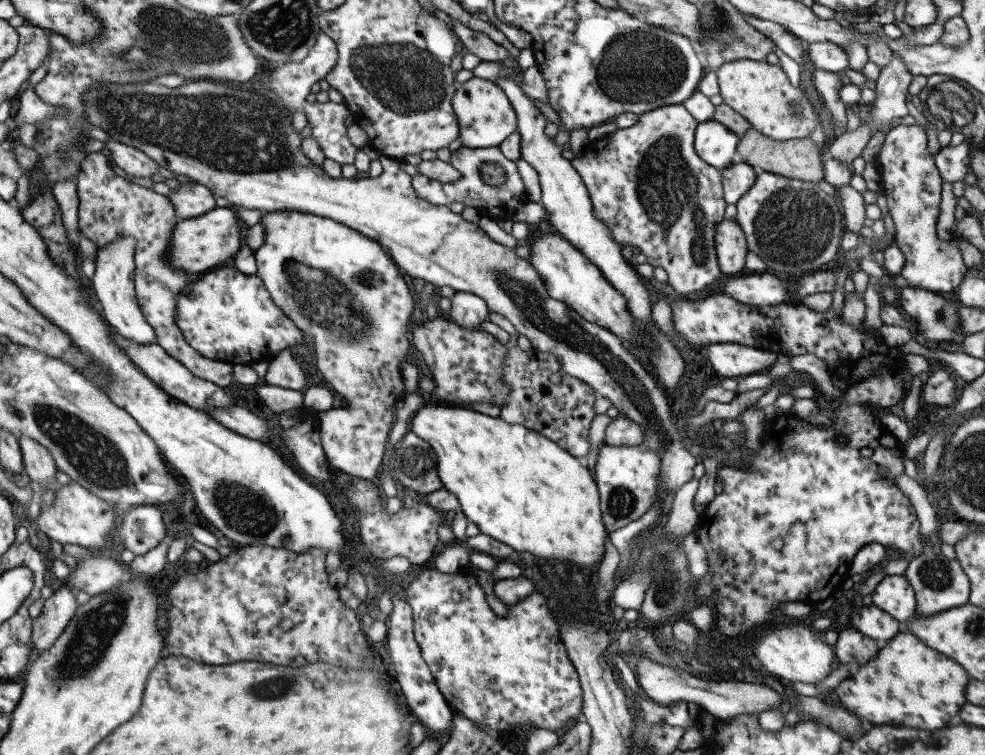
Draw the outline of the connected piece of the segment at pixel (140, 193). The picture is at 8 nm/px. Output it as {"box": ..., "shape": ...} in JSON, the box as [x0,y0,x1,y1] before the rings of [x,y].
{"box":[77,152,233,387],"shape":[[[101,152],[88,154],[81,162],[80,172],[77,174],[77,193],[77,226],[86,238],[95,242],[97,250],[121,236],[130,235],[136,239],[135,295],[146,322],[154,329],[155,342],[169,356],[180,361],[194,376],[221,387],[228,386],[233,380],[233,365],[200,356],[190,343],[186,342],[175,323],[178,293],[193,281],[196,275],[176,270],[166,263],[165,254],[169,251],[169,240],[174,225],[179,221],[170,199],[116,175],[108,165],[107,157]]]}

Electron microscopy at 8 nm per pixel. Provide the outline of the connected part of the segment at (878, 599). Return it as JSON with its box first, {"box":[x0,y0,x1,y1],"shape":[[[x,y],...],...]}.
{"box":[872,575,917,625],"shape":[[[888,575],[872,592],[873,603],[905,625],[915,616],[917,600],[914,590],[903,575]]]}

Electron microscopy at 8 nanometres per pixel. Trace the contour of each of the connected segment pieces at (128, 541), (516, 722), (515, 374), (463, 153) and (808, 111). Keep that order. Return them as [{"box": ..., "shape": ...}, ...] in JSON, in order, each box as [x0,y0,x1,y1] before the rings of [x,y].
[{"box":[115,505,166,556],"shape":[[[132,505],[122,514],[120,524],[115,526],[116,538],[135,556],[147,554],[166,538],[162,516],[154,505]]]},{"box":[403,570,583,736],"shape":[[[424,570],[418,578],[410,584],[408,590],[404,592],[403,600],[411,606],[413,616],[413,635],[417,643],[421,646],[422,658],[430,667],[431,673],[437,682],[438,690],[444,695],[449,707],[459,719],[466,715],[478,728],[478,723],[486,724],[492,728],[492,735],[499,736],[500,733],[509,726],[532,726],[533,729],[543,728],[562,734],[572,723],[579,720],[580,713],[583,712],[583,694],[580,685],[579,674],[569,659],[565,644],[562,642],[559,632],[559,624],[556,622],[556,615],[548,609],[543,594],[538,591],[529,594],[524,600],[519,600],[516,604],[508,604],[508,614],[500,617],[492,611],[486,601],[486,593],[475,580],[472,574],[465,570],[457,573],[442,573],[438,570]]]},{"box":[499,344,597,458],"shape":[[[509,344],[508,356],[502,365],[502,380],[509,384],[511,391],[505,405],[501,406],[499,417],[510,424],[540,431],[568,454],[579,458],[590,450],[590,425],[597,415],[594,411],[596,391],[581,378],[568,373],[563,375],[559,384],[552,383],[550,376],[562,367],[554,354],[538,352],[534,347],[524,352],[518,345]]]},{"box":[413,147,527,222],"shape":[[[461,147],[456,153],[452,152],[450,164],[460,171],[461,177],[456,182],[440,182],[422,174],[413,176],[413,187],[420,198],[434,206],[450,207],[452,202],[462,202],[467,208],[477,209],[497,222],[512,218],[519,206],[527,202],[526,188],[515,161],[508,162],[499,147]]]},{"box":[715,59,820,141],"shape":[[[742,59],[725,62],[715,72],[724,103],[746,118],[751,127],[763,136],[774,141],[809,137],[820,123],[812,100],[802,88],[794,87],[779,65],[772,65],[766,60]]]}]

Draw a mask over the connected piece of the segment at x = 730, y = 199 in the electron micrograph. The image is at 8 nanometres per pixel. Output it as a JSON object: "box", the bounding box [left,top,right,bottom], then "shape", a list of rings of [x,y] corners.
{"box":[721,161,758,205],"shape":[[[739,161],[721,170],[723,197],[727,204],[736,205],[738,200],[752,188],[758,171],[755,167]]]}

